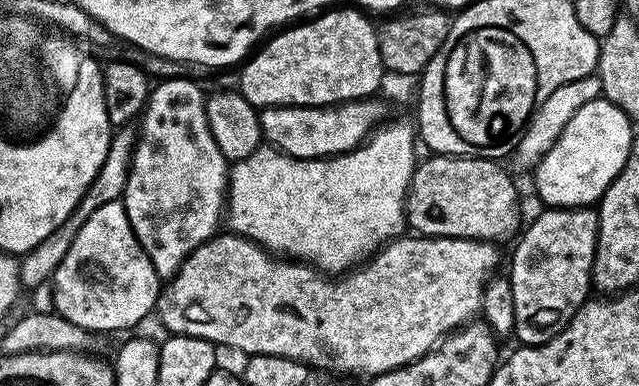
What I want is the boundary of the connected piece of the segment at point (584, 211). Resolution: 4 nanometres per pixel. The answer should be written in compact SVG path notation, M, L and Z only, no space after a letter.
M554 206L548 207L547 212L543 212L531 225L522 229L521 235L518 237L519 245L515 248L515 253L511 256L511 276L509 275L509 283L512 290L513 300L513 318L515 319L514 339L519 339L520 345L528 344L544 344L554 338L555 335L575 317L576 310L585 303L589 293L592 291L593 285L591 279L591 257L593 255L593 245L595 242L595 229L597 227L597 212L594 207L584 206L582 208L557 208Z

